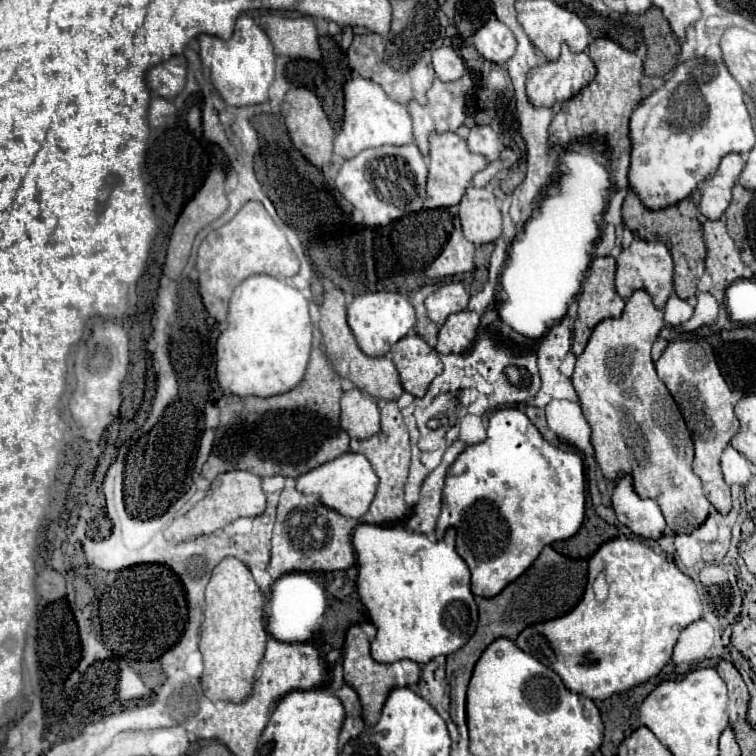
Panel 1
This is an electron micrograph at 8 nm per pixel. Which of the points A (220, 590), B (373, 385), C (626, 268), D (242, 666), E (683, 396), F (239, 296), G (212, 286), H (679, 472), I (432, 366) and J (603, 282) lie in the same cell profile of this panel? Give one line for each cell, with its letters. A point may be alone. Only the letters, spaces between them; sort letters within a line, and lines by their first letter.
A D
B
C
E
F
G
H
I
J

